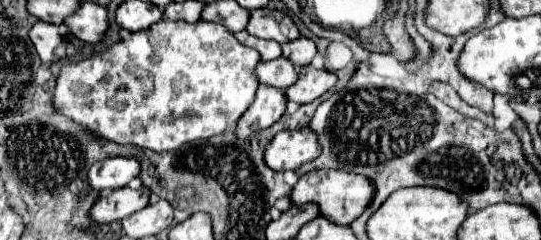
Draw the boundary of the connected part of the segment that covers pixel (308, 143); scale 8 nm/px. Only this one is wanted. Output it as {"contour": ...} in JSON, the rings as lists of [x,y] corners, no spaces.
{"contour":[[[308,128],[302,132],[284,130],[278,132],[264,150],[264,162],[272,170],[296,170],[298,166],[314,160],[318,156],[318,140]]]}

